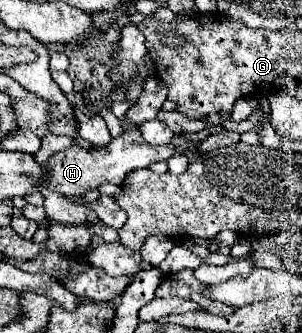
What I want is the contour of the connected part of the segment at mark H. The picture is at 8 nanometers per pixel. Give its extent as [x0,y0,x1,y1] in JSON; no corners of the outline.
[42,127,198,195]

